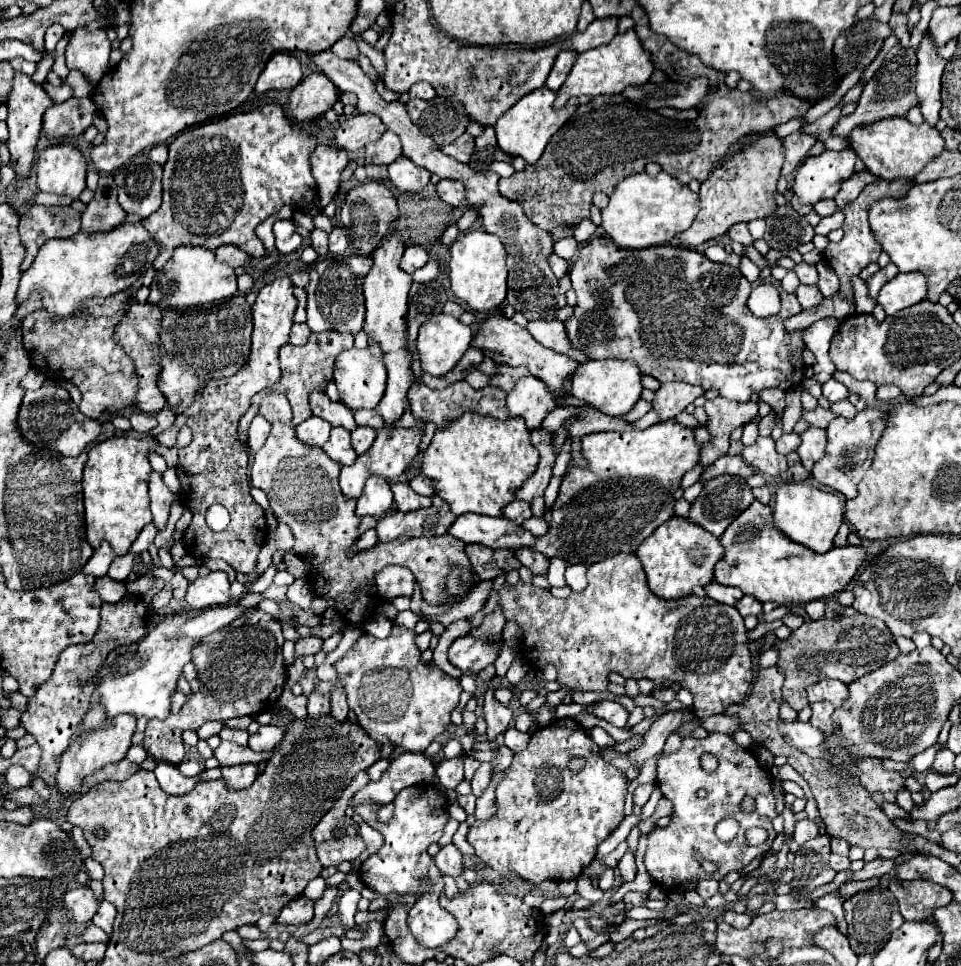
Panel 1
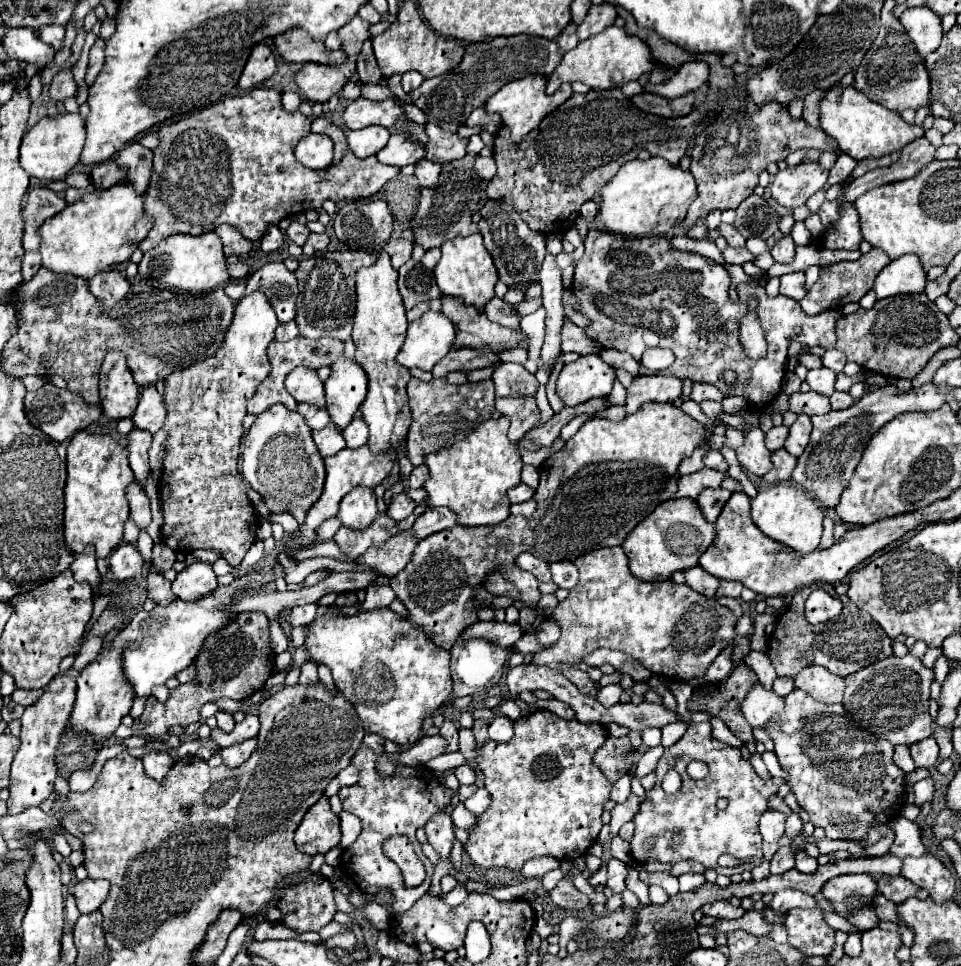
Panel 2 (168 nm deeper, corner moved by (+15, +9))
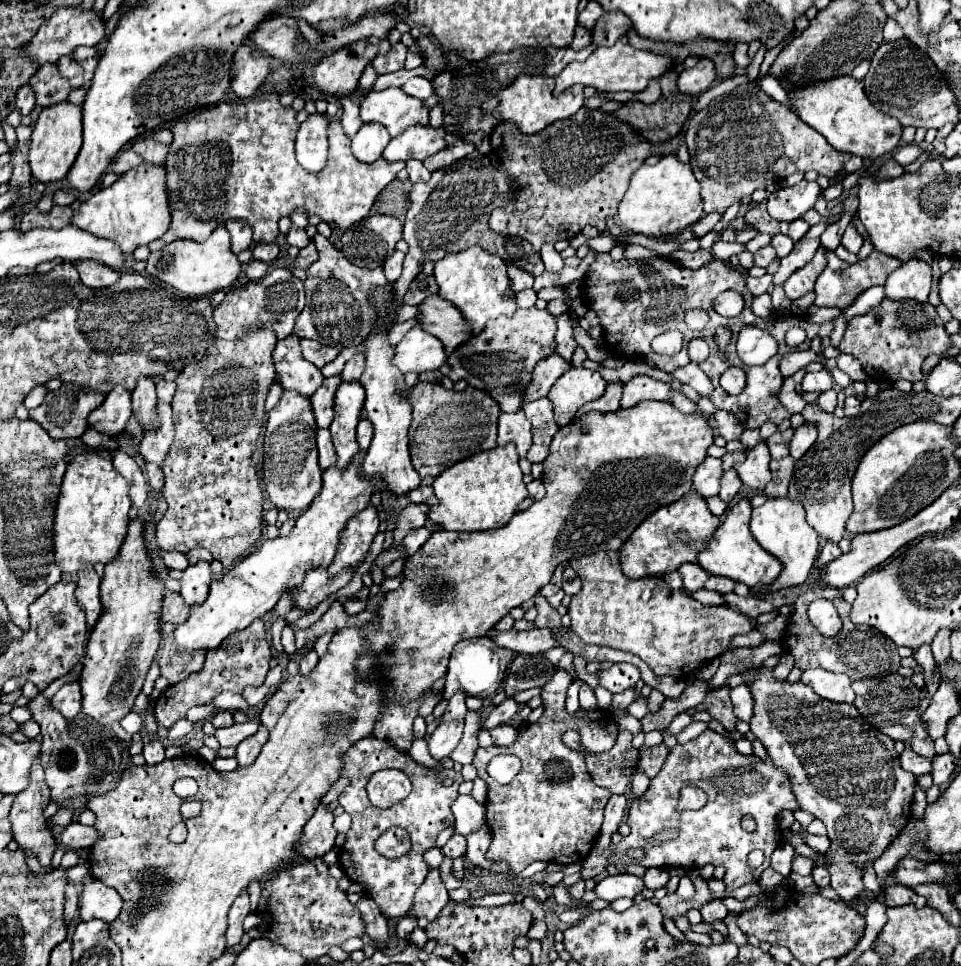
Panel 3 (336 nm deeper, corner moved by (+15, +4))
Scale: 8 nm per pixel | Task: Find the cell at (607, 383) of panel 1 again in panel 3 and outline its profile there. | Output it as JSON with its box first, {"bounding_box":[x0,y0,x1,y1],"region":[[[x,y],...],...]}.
{"bounding_box":[548,367,606,427],"region":[[[570,367],[550,389],[548,393],[548,399],[552,401],[554,405],[554,417],[556,417],[556,423],[560,427],[568,425],[572,421],[572,417],[576,415],[576,411],[588,403],[588,401],[594,401],[598,399],[606,389],[606,381],[602,379],[602,375],[598,371],[592,371],[592,369],[584,369],[584,367]]]}

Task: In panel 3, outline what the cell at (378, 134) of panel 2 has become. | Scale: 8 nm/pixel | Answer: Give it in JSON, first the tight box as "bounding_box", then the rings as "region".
{"bounding_box":[352,125,388,163],"region":[[[362,125],[352,137],[352,153],[362,163],[370,163],[380,159],[388,141],[388,131],[382,125]]]}

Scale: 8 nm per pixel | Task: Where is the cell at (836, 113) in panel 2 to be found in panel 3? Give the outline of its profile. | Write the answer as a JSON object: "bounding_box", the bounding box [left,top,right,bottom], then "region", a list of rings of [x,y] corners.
{"bounding_box":[790,77,902,159],"region":[[[836,77],[836,81],[824,81],[824,85],[810,85],[800,93],[790,91],[790,99],[798,117],[816,129],[836,149],[862,159],[878,159],[892,153],[900,145],[902,125],[898,119],[878,111],[866,97],[862,83],[854,77]]]}

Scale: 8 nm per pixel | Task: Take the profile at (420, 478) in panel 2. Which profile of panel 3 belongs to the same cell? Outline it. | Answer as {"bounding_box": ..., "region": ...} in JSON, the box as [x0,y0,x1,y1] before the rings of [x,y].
{"bounding_box":[408,477,436,505],"region":[[[424,477],[422,483],[420,483],[420,487],[418,489],[412,489],[408,493],[410,501],[412,503],[426,503],[426,505],[436,503],[436,497],[434,497],[434,491],[432,491],[432,481],[434,481],[432,477]]]}

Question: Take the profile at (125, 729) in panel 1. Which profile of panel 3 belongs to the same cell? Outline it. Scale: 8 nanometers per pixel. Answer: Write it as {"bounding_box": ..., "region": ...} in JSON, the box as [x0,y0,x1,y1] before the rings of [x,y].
{"bounding_box":[80,519,164,727],"region":[[[140,519],[130,521],[116,561],[110,561],[104,569],[100,583],[100,601],[104,609],[90,633],[80,675],[82,713],[104,727],[120,721],[132,711],[160,641],[160,603],[164,585],[150,577],[150,559],[142,543],[142,525]]]}

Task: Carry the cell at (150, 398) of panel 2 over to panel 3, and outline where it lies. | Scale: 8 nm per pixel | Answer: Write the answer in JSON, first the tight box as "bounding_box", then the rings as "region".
{"bounding_box":[156,379,174,401],"region":[[[160,379],[158,383],[156,383],[156,395],[158,395],[158,399],[160,401],[172,401],[172,397],[174,397],[174,383],[172,381],[164,381],[164,379]]]}

